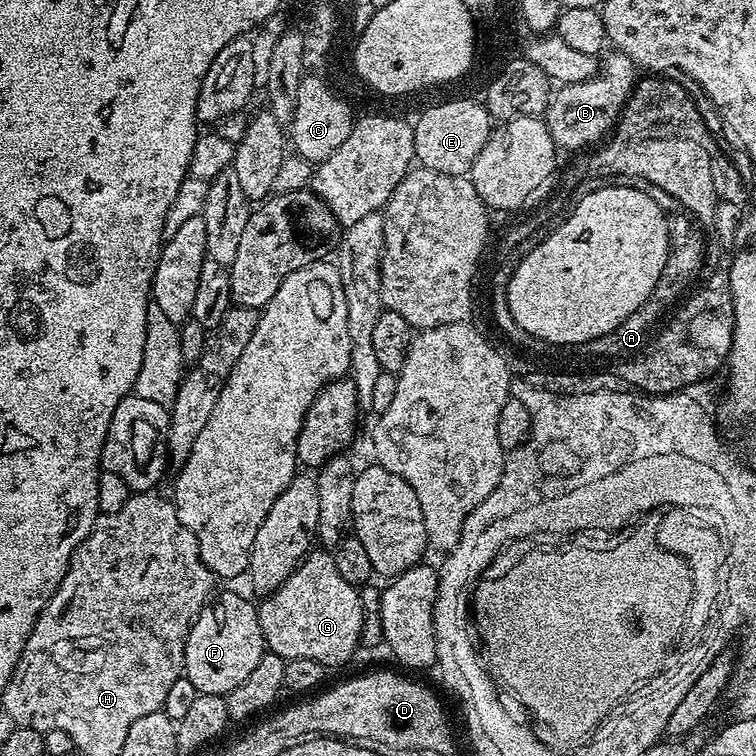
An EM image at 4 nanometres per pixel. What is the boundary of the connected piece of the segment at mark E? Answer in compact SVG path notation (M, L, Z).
M479 99L476 100L448 100L445 104L436 104L426 109L414 120L412 133L415 159L423 167L451 176L471 173L472 163L478 158L482 146L486 146L488 135L494 127L494 120L485 105Z

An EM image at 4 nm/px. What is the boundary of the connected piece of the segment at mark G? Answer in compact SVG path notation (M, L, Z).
M328 550L316 551L309 551L294 574L259 601L256 613L267 651L278 654L285 662L310 658L332 670L346 663L361 647L364 611L357 585L338 574L335 555Z

